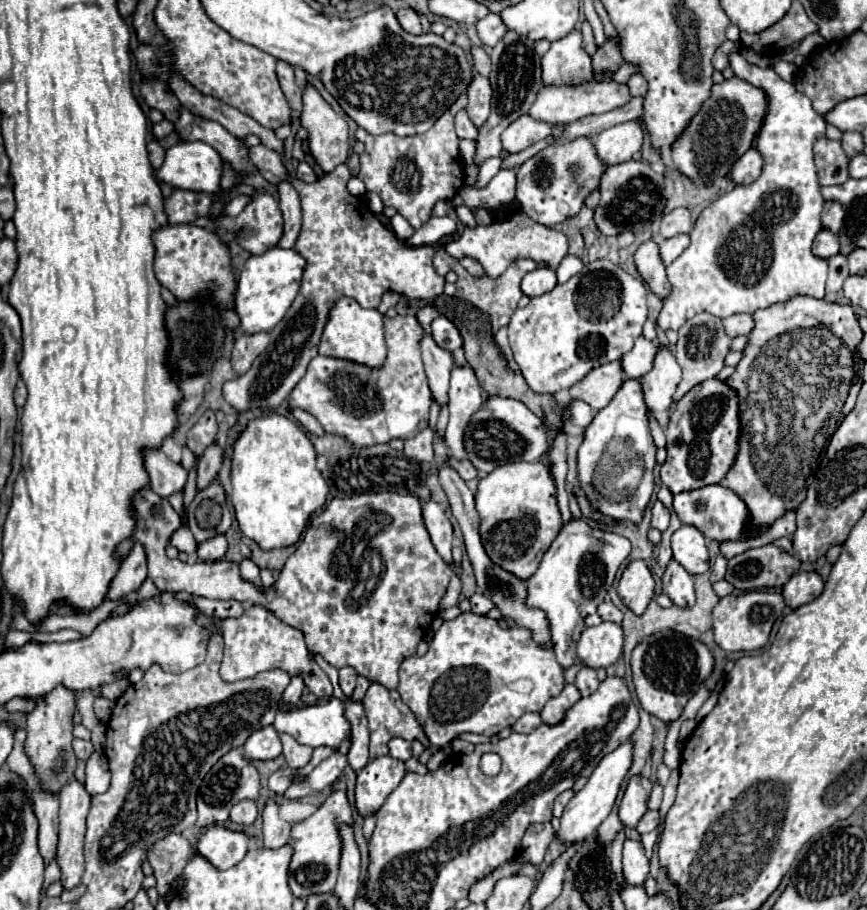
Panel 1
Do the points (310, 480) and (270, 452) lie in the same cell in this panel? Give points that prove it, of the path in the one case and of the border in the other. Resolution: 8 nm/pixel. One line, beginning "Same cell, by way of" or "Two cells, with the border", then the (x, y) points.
Same cell, by way of (282, 480)

